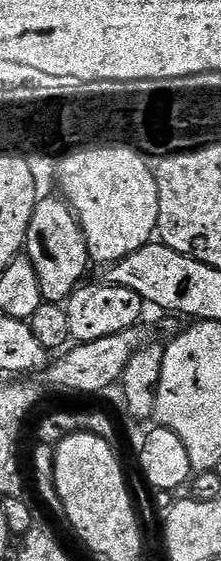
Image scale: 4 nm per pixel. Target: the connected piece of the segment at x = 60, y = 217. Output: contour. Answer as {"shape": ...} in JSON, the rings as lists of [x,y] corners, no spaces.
{"shape":[[[44,195],[36,204],[27,231],[25,254],[33,262],[44,301],[63,304],[84,283],[83,275],[87,272],[87,264],[92,263],[92,258],[87,252],[83,228],[70,204],[58,195],[55,196]]]}

